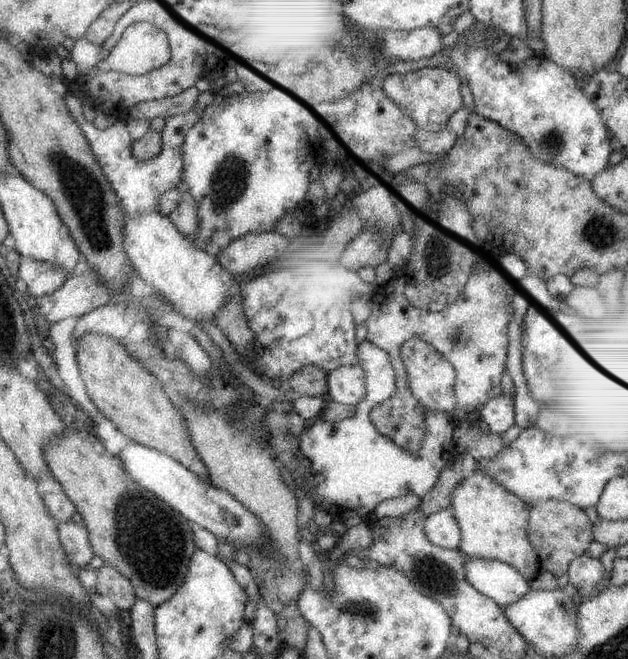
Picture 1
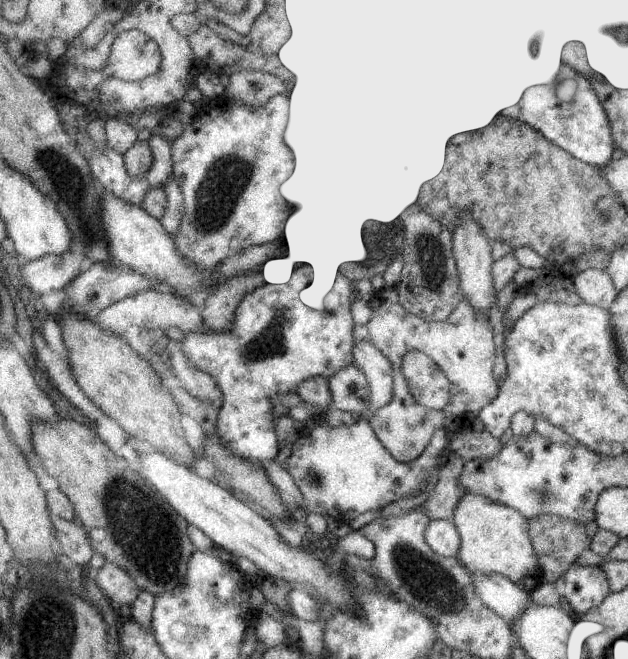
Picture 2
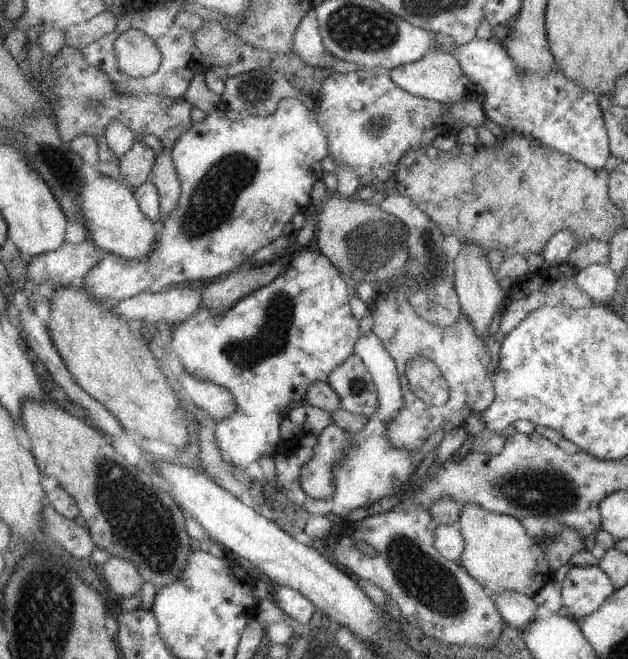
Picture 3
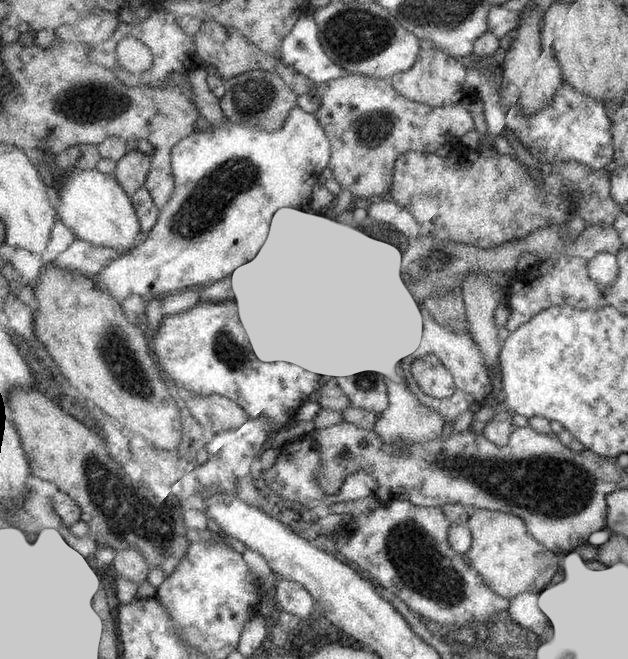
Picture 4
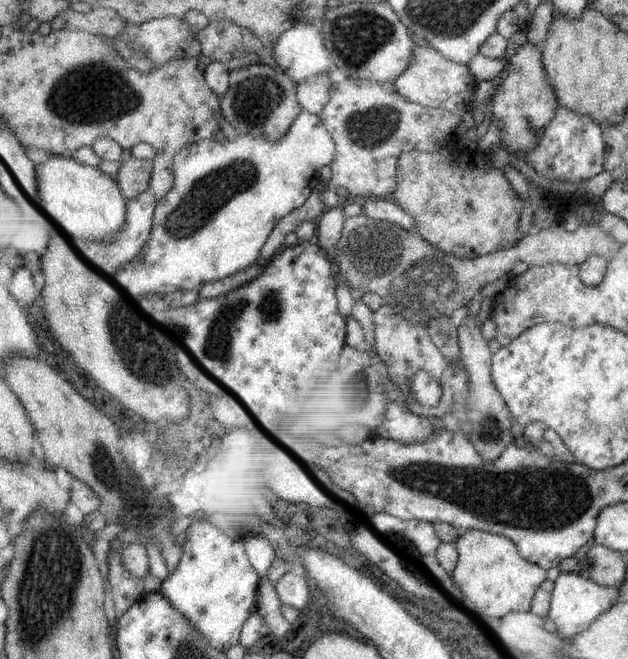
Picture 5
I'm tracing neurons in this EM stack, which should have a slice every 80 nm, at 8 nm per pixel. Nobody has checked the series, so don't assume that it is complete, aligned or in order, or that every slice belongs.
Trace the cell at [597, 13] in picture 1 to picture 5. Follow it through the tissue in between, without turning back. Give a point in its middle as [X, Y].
[593, 67]

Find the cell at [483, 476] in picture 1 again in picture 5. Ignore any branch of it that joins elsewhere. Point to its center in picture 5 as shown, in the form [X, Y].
[490, 572]

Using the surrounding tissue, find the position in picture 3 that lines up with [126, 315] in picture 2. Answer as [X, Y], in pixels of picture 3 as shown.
[126, 315]

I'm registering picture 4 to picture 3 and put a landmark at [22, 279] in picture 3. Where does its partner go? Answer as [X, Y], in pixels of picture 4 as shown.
[18, 284]

